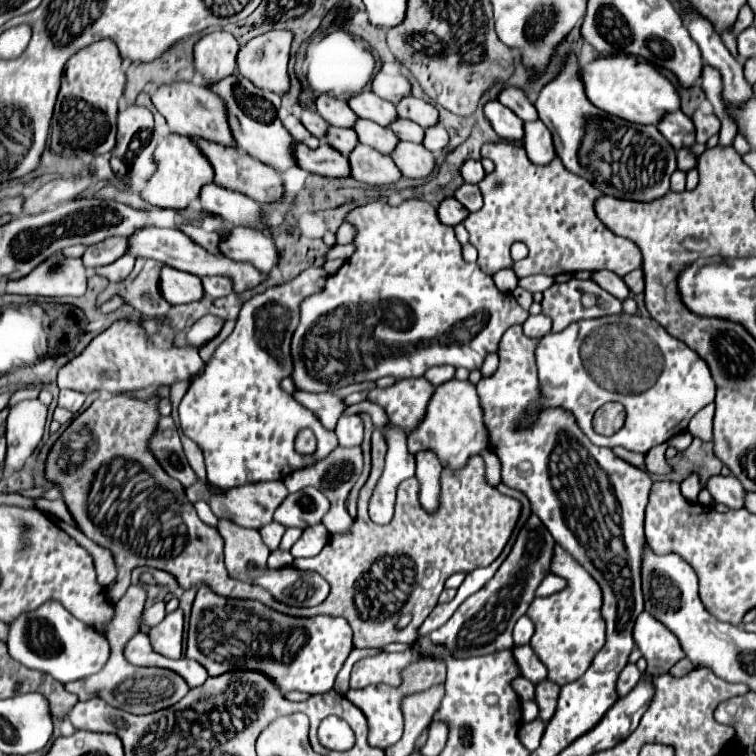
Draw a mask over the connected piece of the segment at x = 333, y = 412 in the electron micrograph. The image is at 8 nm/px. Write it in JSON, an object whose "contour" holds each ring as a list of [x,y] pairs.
{"contour":[[[297,391],[295,399],[303,407],[313,411],[327,431],[335,431],[335,425],[337,425],[339,417],[347,409],[343,399],[339,395],[335,395],[335,393],[305,393],[305,391]]]}

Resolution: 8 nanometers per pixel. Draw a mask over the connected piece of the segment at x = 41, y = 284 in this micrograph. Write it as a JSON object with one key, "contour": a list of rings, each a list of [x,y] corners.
{"contour":[[[51,255],[39,263],[27,277],[7,283],[7,293],[35,295],[35,297],[65,297],[85,295],[87,269],[81,259]]]}

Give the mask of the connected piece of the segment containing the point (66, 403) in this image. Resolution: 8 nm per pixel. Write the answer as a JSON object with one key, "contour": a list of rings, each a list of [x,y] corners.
{"contour":[[[61,391],[59,393],[59,405],[63,405],[63,407],[67,407],[67,410],[72,413],[77,413],[83,403],[85,403],[85,395],[83,393],[75,393],[75,391]]]}

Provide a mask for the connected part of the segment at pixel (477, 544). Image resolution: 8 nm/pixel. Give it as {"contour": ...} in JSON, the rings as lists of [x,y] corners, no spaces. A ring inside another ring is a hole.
{"contour":[[[373,431],[371,473],[359,491],[355,521],[347,533],[331,535],[321,553],[309,559],[313,561],[313,565],[319,565],[319,575],[323,575],[329,581],[331,585],[329,597],[321,605],[309,609],[275,603],[277,611],[295,617],[313,617],[313,615],[345,617],[353,629],[354,647],[359,649],[417,641],[419,627],[437,605],[437,597],[443,591],[445,579],[457,571],[469,573],[477,567],[491,565],[503,551],[505,543],[509,541],[521,511],[519,501],[501,495],[497,489],[487,485],[483,459],[479,455],[473,455],[473,459],[469,459],[469,463],[465,463],[461,471],[443,469],[441,497],[435,513],[425,511],[423,505],[419,503],[419,481],[413,477],[405,479],[397,489],[393,521],[389,525],[375,525],[367,515],[367,505],[375,481],[381,477],[385,453],[387,443],[383,433]],[[385,555],[401,559],[397,563],[401,563],[403,567],[385,565],[383,563]],[[405,555],[409,559],[403,559]],[[363,575],[365,579],[361,579]],[[403,613],[413,613],[413,621],[403,631],[397,631],[395,623]]]}

